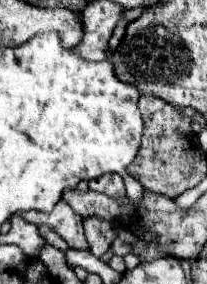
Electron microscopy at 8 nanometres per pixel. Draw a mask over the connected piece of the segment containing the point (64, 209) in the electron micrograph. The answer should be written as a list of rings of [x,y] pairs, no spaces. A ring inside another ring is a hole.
[[[60,200],[52,212],[38,212],[38,210],[26,210],[26,212],[16,212],[16,216],[24,218],[26,222],[32,224],[48,224],[54,232],[58,232],[70,248],[74,250],[88,250],[88,242],[84,236],[84,228],[82,228],[82,218],[78,218],[78,214],[74,214],[74,210]]]

